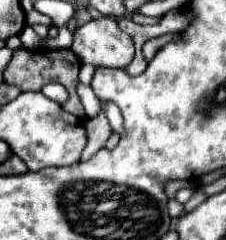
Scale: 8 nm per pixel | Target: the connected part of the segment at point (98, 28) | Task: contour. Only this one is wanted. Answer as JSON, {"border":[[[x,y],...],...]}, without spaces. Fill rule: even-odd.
{"border":[[[100,17],[80,25],[74,31],[70,47],[82,63],[94,67],[126,67],[133,60],[132,37],[118,29],[116,19]]]}

